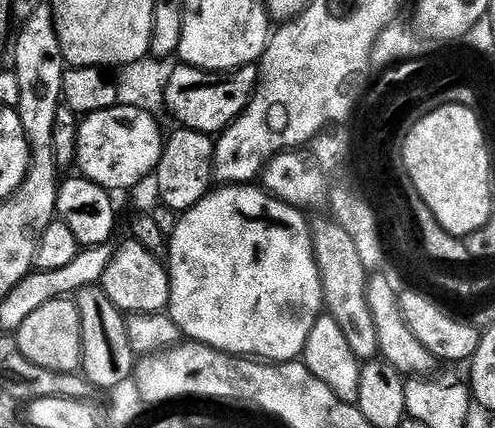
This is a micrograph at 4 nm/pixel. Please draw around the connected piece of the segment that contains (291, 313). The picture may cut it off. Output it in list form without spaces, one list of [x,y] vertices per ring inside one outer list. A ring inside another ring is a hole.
[[[237,184],[217,187],[205,194],[197,205],[180,214],[175,231],[168,238],[167,268],[169,271],[169,318],[179,327],[181,333],[192,341],[211,346],[229,356],[264,360],[274,364],[288,364],[298,360],[305,350],[307,335],[323,313],[322,283],[314,251],[312,249],[310,224],[300,208],[293,208],[277,200],[272,193],[256,184]]]

